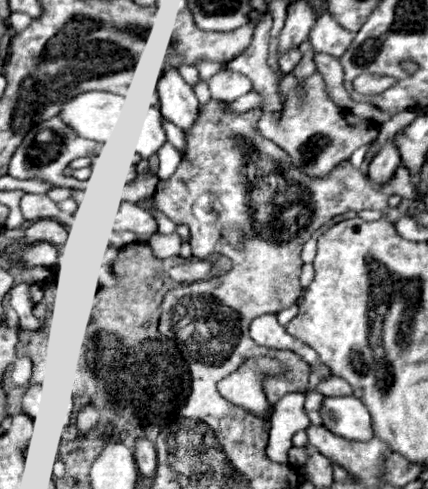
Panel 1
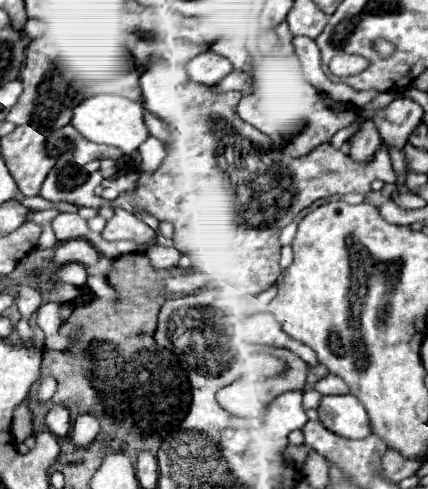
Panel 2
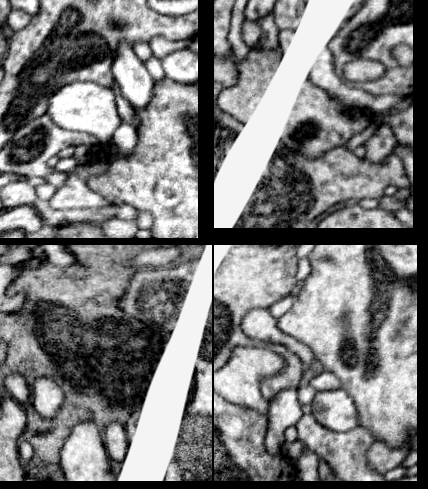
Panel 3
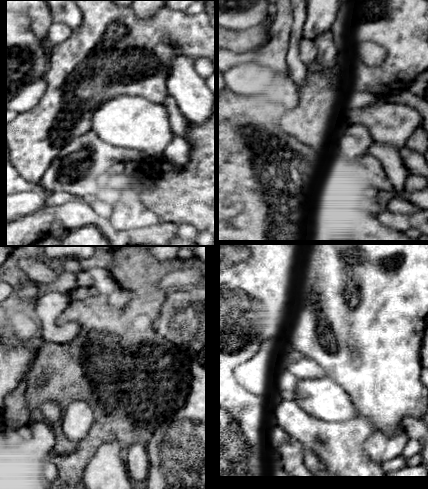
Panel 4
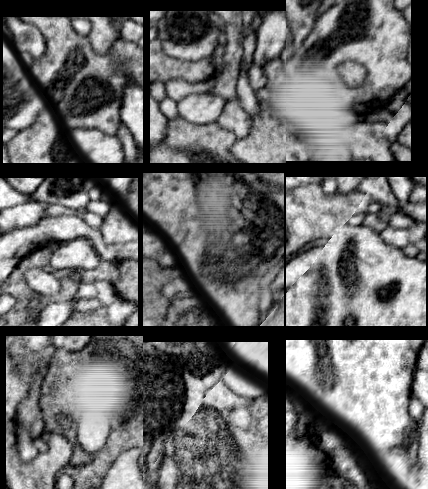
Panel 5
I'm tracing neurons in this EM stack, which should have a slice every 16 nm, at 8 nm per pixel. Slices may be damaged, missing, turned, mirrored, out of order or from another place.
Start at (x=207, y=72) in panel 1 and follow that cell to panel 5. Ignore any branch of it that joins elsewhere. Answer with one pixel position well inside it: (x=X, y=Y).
(x=177, y=88)

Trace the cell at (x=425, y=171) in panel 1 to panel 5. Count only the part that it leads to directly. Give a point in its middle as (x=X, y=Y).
(x=405, y=156)

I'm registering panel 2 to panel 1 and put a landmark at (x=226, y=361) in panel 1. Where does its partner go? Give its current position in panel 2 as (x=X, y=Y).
(x=227, y=372)

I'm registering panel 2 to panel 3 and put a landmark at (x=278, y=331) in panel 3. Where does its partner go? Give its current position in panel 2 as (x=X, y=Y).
(x=283, y=334)

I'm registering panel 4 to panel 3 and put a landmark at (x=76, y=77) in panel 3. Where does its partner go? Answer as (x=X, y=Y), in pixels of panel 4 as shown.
(x=125, y=93)

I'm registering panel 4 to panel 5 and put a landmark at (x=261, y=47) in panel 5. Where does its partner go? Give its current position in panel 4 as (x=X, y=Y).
(x=311, y=18)

